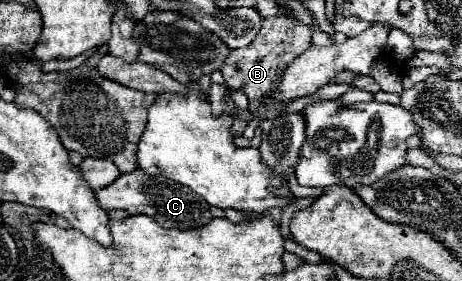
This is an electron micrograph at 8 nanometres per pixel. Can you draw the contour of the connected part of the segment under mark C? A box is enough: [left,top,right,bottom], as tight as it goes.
[95,168,211,230]

